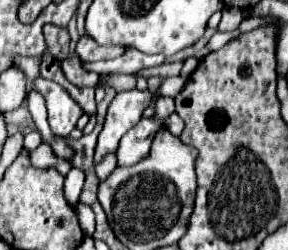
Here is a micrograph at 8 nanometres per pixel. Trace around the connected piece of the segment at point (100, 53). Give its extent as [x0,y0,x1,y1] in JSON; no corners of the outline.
[76,36,124,62]

